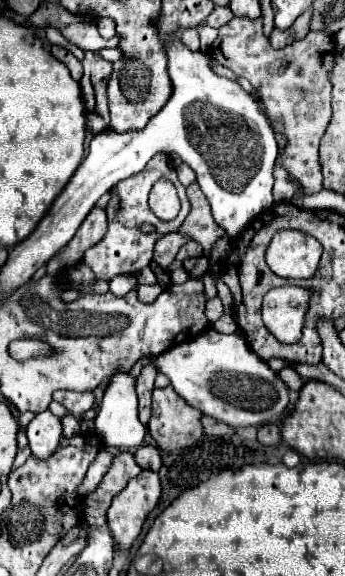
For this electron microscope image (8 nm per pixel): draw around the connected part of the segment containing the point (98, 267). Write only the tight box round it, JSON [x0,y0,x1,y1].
[84,153,190,281]

